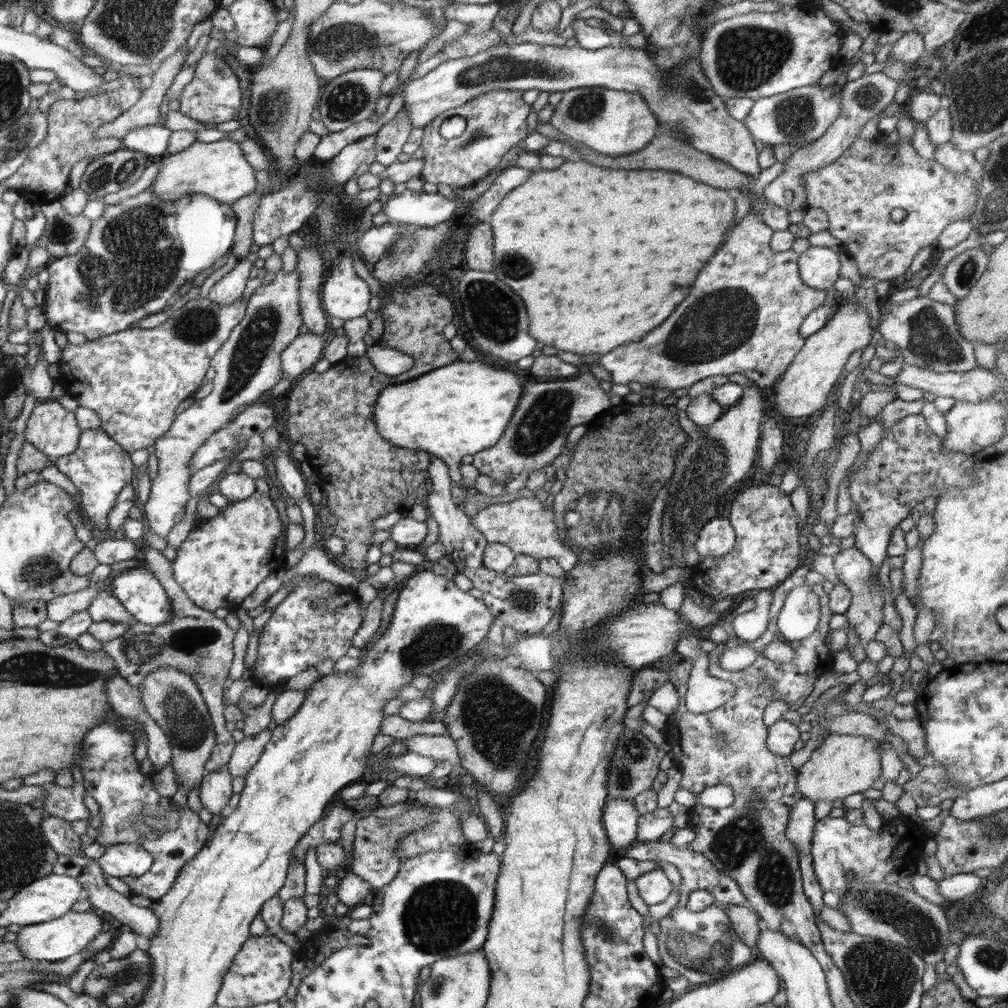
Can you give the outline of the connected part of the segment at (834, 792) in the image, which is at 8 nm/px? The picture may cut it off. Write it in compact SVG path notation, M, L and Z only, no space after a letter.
M830 734L824 743L814 750L808 762L798 769L798 793L813 804L820 801L832 803L852 794L864 793L882 774L883 746L880 741L867 737Z

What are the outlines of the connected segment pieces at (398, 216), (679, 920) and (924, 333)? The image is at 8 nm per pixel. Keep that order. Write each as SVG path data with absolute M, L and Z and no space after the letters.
M406 189L399 195L392 195L384 210L391 222L400 225L415 225L415 227L435 227L446 221L452 221L456 216L457 202L439 192L426 194L424 192Z
M714 905L700 912L676 906L670 916L660 918L659 924L661 931L656 936L663 966L677 970L693 986L718 980L752 961L752 948L734 932L725 910Z
M888 297L880 308L879 330L886 344L895 347L908 365L932 370L937 374L946 372L970 372L978 368L973 344L966 340L955 321L954 307L934 302L927 297L892 304Z

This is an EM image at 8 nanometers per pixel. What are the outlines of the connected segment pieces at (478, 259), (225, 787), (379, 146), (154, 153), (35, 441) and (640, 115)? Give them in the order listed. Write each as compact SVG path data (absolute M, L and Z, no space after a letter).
M479 223L471 230L464 258L470 270L478 272L494 270L493 233L489 223Z
M228 766L204 775L199 787L200 801L212 815L222 812L224 816L229 810L228 801L233 794L233 779L232 775L228 773Z
M398 111L376 134L375 160L385 167L398 161L398 154L402 152L402 146L406 144L412 128L409 114L406 111Z
M160 124L135 128L121 139L121 147L159 159L168 148L171 132L167 126Z
M58 400L35 403L26 422L25 439L49 458L71 455L79 446L79 436L83 432L74 413Z
M601 86L573 88L563 92L549 123L568 138L608 156L622 156L642 150L654 136L662 134L660 122L643 96Z

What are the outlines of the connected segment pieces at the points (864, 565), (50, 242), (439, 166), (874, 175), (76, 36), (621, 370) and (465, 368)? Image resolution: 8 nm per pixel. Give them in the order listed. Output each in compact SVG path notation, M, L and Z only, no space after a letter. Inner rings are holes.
M856 547L841 550L833 558L836 576L852 593L851 605L845 612L849 625L856 632L860 642L865 646L874 640L882 622L882 608L884 606L883 590L879 581L875 581L875 568L872 561Z
M59 200L41 204L40 208L47 218L46 227L40 240L36 245L30 246L28 251L38 247L46 248L52 259L77 254L86 243L93 222L82 213L68 214Z
M491 90L485 92L458 108L452 108L437 116L424 127L421 148L425 160L421 176L425 182L447 184L470 189L479 180L488 176L502 160L502 156L514 148L529 135L526 118L532 105L526 104L523 91ZM450 116L462 116L466 119L465 131L453 139L444 139L440 135L440 125Z
M874 137L872 139L857 139L854 144L844 154L834 162L828 164L820 170L815 170L814 172L809 172L808 174L803 174L801 179L804 181L805 189L807 190L807 208L818 207L825 210L829 216L829 232L832 236L840 241L842 249L845 250L848 256L856 262L857 268L860 272L860 276L864 278L878 278L878 280L892 281L898 276L902 276L909 270L918 250L926 247L935 245L936 240L940 237L940 234L946 229L946 226L951 222L956 222L956 220L968 219L971 216L975 208L979 197L980 185L976 184L970 177L966 174L957 174L957 172L950 172L946 170L942 164L936 160L926 160L922 158L911 145L910 140L904 140L899 138L894 144L887 144L885 140L877 140ZM894 208L902 208L906 210L906 218L900 222L895 222L890 217L890 212Z
M39 19L38 29L34 33L38 38L42 38L46 42L52 42L66 47L71 50L79 59L90 51L86 49L82 41L80 41L80 25L77 23L56 23L56 21L48 21Z
M750 211L735 227L726 244L722 246L722 250L718 250L710 262L700 270L700 274L696 276L696 282L692 286L692 292L690 296L674 310L674 316L670 316L668 320L664 320L656 330L652 330L648 336L644 336L640 342L634 342L634 344L626 344L626 346L620 346L611 350L608 354L602 354L597 364L609 372L612 378L612 384L626 384L630 382L638 382L645 385L655 385L655 388L667 388L668 390L676 390L677 388L689 388L697 382L704 380L711 376L722 375L729 376L732 374L741 374L746 378L754 381L756 385L763 388L773 388L780 380L782 375L786 373L786 369L798 351L804 346L805 339L799 333L800 325L802 321L808 316L808 314L816 311L816 308L820 307L826 300L826 292L816 291L809 288L804 281L801 280L798 270L798 254L794 250L784 250L784 252L774 252L770 248L770 240L772 231L768 228L765 220L761 217L758 211Z
M458 359L446 367L436 368L406 384L384 387L375 404L375 423L380 436L390 444L408 450L423 450L443 460L450 470L451 482L458 491L462 482L460 470L462 458L490 448L500 440L501 433L507 428L519 403L527 377L526 374L520 377L514 372L493 368L481 361L467 362Z

